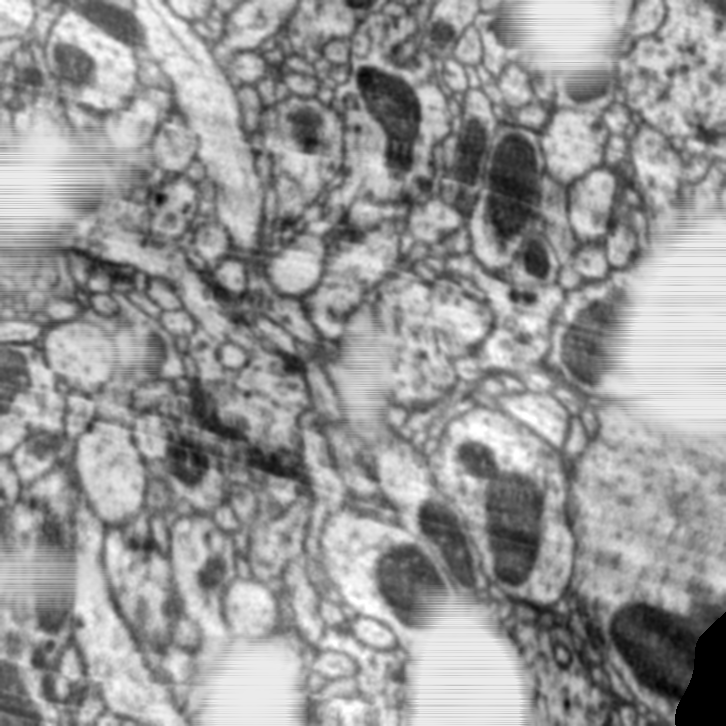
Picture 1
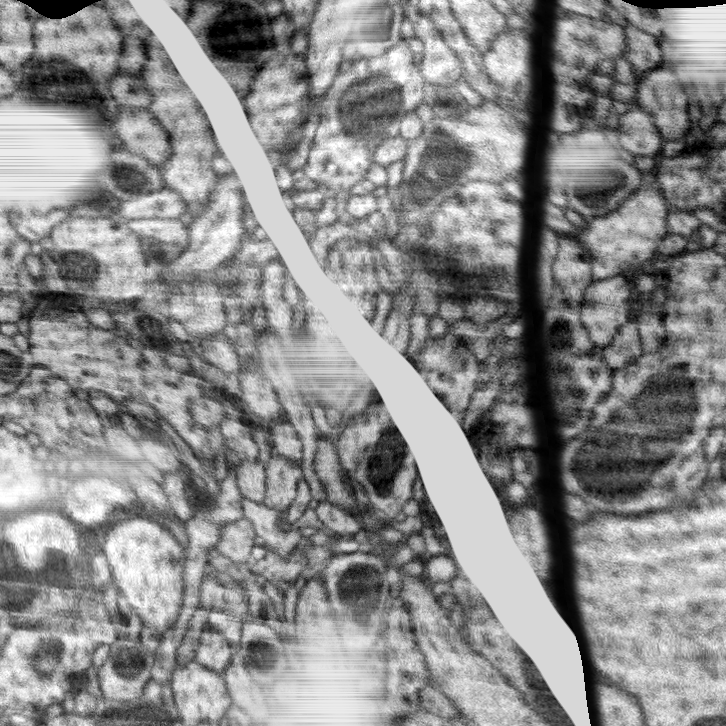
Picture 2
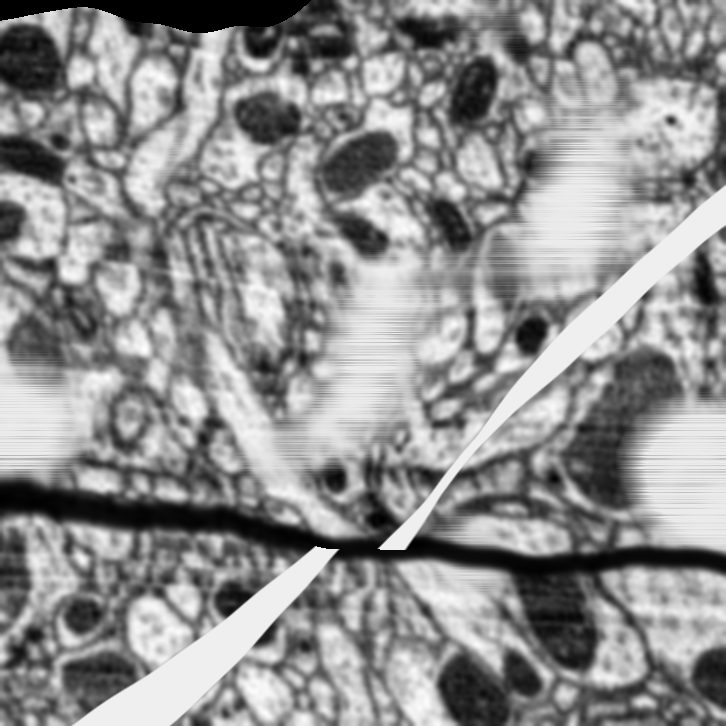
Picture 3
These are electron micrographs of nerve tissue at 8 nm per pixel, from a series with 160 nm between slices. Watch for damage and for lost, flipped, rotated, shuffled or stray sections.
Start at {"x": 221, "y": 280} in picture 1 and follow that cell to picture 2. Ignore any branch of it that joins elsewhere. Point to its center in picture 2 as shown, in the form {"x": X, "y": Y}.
{"x": 283, "y": 436}

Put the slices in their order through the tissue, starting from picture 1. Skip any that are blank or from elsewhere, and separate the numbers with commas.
1, 3, 2

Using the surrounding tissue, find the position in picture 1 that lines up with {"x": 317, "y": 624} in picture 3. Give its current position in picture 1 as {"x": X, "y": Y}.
{"x": 262, "y": 486}

